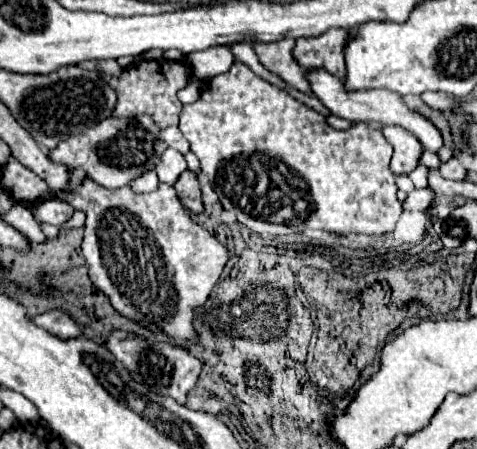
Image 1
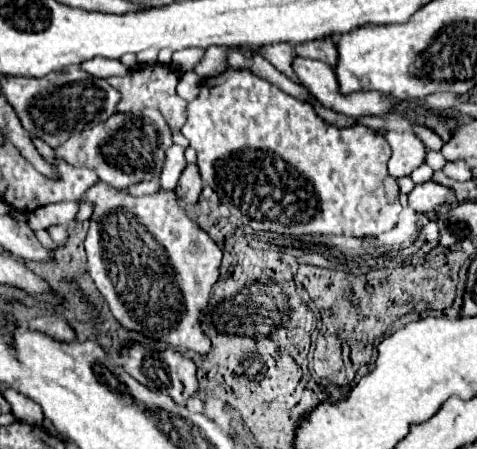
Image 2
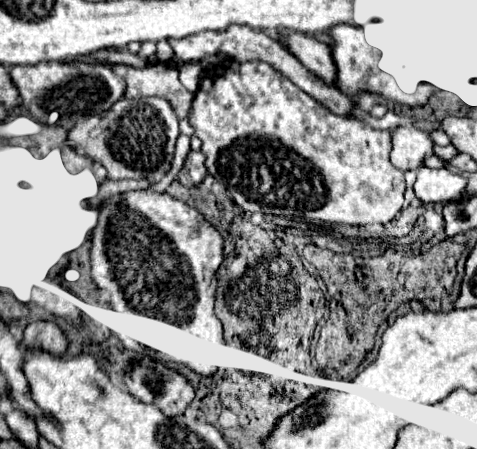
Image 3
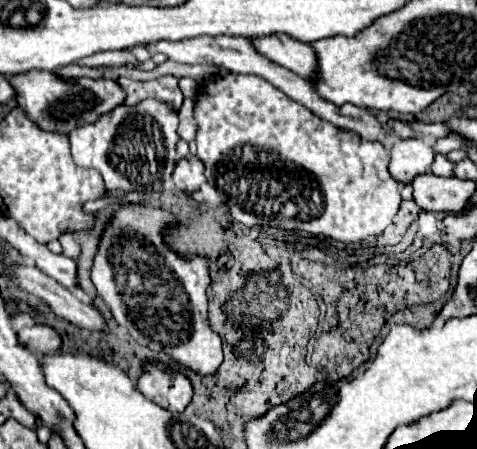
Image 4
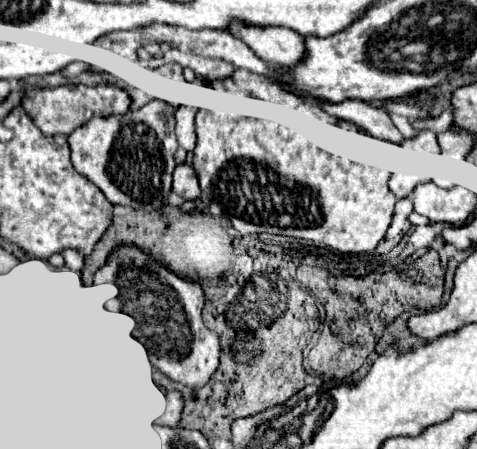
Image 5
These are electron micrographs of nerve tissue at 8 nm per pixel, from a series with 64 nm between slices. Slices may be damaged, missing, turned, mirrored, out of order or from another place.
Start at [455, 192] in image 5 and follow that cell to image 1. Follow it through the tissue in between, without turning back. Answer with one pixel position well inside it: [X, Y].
[418, 200]

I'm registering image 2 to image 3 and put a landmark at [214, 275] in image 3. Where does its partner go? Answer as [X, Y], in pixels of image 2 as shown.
[206, 293]

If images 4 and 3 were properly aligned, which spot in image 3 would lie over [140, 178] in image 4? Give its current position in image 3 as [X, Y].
[144, 170]

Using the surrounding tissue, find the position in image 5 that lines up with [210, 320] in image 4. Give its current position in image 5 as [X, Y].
[207, 328]

